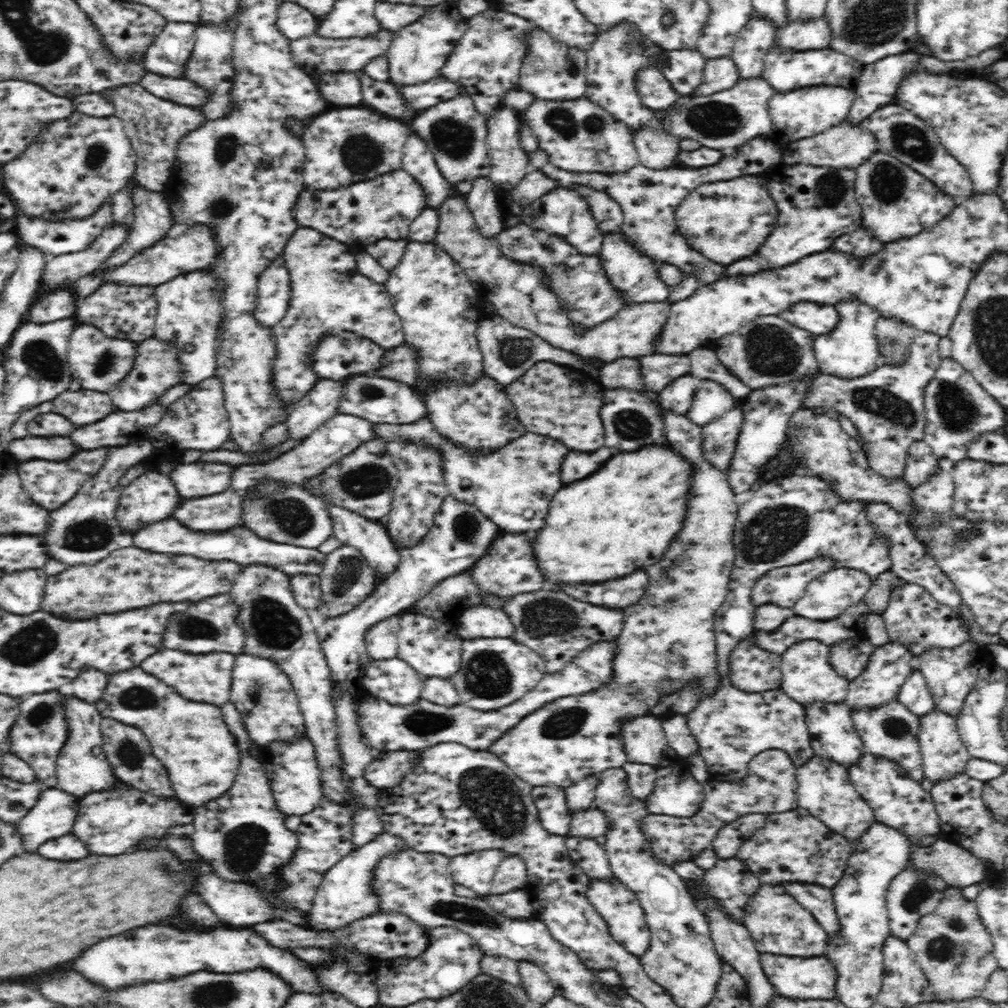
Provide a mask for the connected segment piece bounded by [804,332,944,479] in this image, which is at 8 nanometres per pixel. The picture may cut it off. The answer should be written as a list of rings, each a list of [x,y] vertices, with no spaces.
[[[922,332],[912,339],[907,348],[906,358],[899,365],[879,363],[873,372],[862,378],[844,379],[819,373],[810,384],[810,392],[804,396],[804,406],[808,409],[820,408],[848,417],[858,428],[862,450],[872,470],[886,479],[902,479],[910,445],[923,440],[927,423],[924,410],[925,386],[928,386],[928,383],[934,379],[944,355],[938,348],[939,340],[940,337],[937,334]]]

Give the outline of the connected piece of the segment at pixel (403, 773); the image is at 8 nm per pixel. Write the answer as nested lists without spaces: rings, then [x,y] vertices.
[[[391,751],[381,759],[374,759],[365,768],[366,781],[378,789],[392,789],[408,776],[420,751]]]

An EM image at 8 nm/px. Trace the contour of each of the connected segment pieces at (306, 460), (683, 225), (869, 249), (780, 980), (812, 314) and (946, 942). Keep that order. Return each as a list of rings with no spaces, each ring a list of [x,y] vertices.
[[[339,412],[322,426],[318,426],[298,446],[294,446],[278,458],[274,458],[266,464],[260,462],[254,465],[245,464],[234,467],[231,474],[232,486],[238,492],[248,491],[265,480],[284,481],[291,486],[300,486],[309,478],[322,475],[326,468],[337,463],[343,456],[350,454],[355,448],[358,448],[358,445],[374,438],[376,436],[373,433],[372,422],[358,416]]]
[[[742,176],[736,180],[702,184],[694,192],[687,194],[686,198],[677,206],[676,220],[678,231],[686,237],[686,241],[693,251],[706,256],[712,265],[728,266],[736,260],[754,254],[766,242],[774,228],[777,227],[778,207],[766,189],[766,178],[764,176]]]
[[[863,226],[862,230],[858,227],[854,232],[838,237],[832,244],[832,251],[848,254],[850,258],[860,260],[860,264],[863,264],[862,260],[866,260],[866,256],[881,252],[882,248],[884,248],[884,244],[871,236],[871,233],[867,232]]]
[[[762,953],[759,956],[763,971],[768,977],[770,984],[774,987],[774,991],[780,996],[788,996],[788,998],[824,998],[824,1000],[832,1000],[836,998],[837,972],[834,970],[834,965],[822,956],[814,956],[812,958],[794,958],[793,956],[775,955],[772,953]]]
[[[798,302],[780,314],[784,320],[798,328],[807,330],[812,335],[829,333],[838,322],[839,314],[835,306],[822,304],[806,304]]]
[[[962,887],[948,888],[934,912],[922,916],[907,941],[915,961],[926,975],[936,1001],[964,1001],[981,997],[990,975],[999,968],[990,933],[983,925],[974,900],[963,897]]]

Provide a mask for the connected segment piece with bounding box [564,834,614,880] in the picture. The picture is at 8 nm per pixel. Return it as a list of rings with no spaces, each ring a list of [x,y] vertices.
[[[566,834],[566,847],[569,856],[591,879],[606,880],[613,876],[605,849],[593,838]]]

